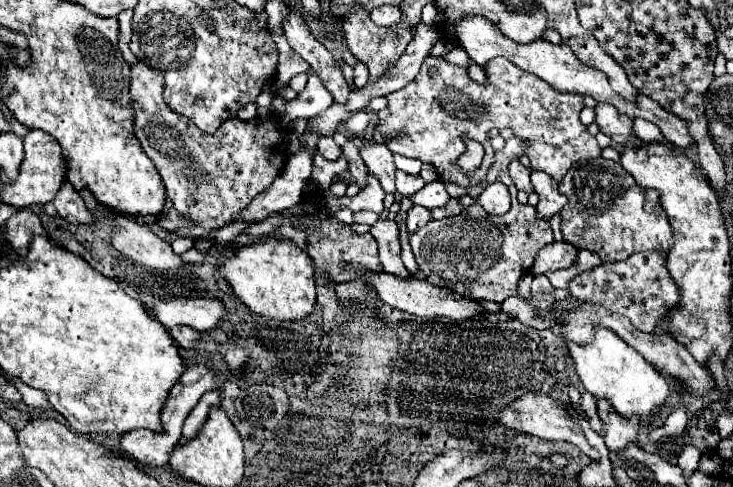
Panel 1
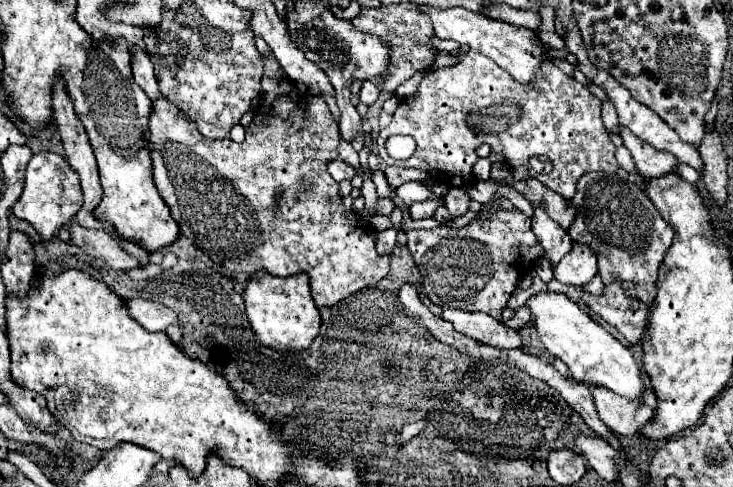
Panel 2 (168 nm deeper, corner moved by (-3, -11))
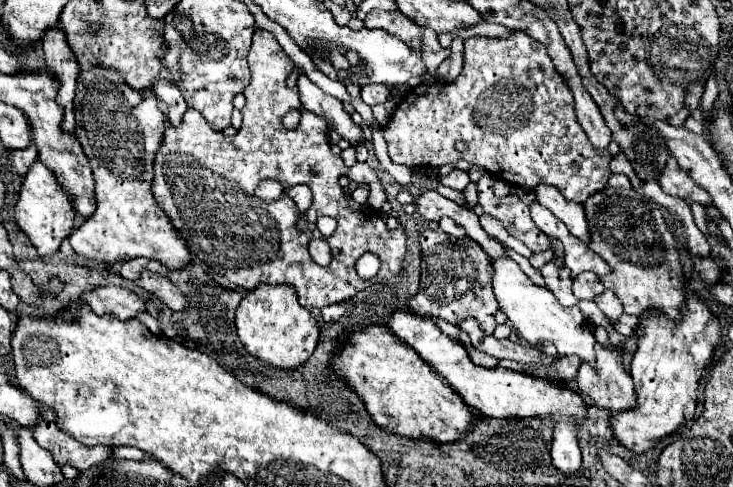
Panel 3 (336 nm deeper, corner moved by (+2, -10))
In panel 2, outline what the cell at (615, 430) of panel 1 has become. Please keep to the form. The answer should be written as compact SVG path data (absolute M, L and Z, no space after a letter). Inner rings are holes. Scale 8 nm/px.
M593 388L593 400L599 418L607 424L607 428L621 436L637 434L639 428L653 416L653 410L647 404L631 404L631 400L611 392L609 388Z

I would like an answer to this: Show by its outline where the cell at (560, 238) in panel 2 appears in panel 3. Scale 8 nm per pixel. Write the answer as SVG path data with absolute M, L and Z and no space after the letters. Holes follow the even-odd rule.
M554 255L546 267L540 269L544 281L546 281L546 287L556 295L556 299L570 307L570 305L576 305L578 299L572 295L572 277L570 277L570 269L564 267L564 265L558 265L558 255Z

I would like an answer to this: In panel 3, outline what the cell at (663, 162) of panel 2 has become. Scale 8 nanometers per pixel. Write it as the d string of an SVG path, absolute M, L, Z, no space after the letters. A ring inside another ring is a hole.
M674 157L668 159L666 167L662 169L662 173L660 173L660 177L658 177L656 181L658 181L658 185L662 187L662 191L668 193L668 195L676 195L676 197L682 197L682 199L692 197L694 201L698 201L698 203L702 203L702 205L710 205L710 203L712 203L710 195L708 195L702 187L698 187L698 185L686 175L686 171L682 171L682 169L678 167L678 163L676 163Z

